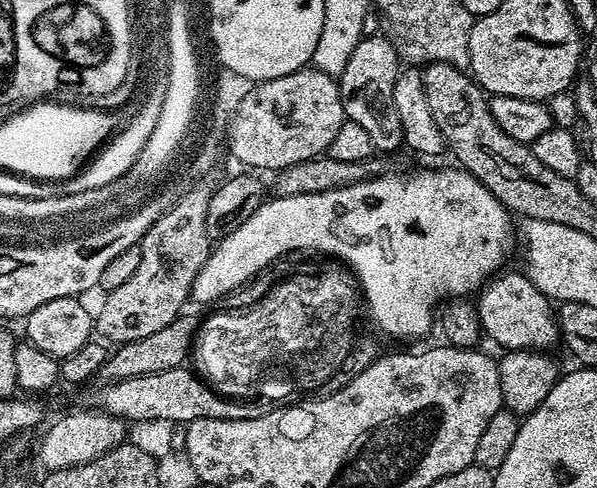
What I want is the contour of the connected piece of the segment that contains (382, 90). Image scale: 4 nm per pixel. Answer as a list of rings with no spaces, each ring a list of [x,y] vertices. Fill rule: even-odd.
[[[378,33],[361,38],[356,44],[356,49],[352,52],[344,72],[337,75],[336,78],[340,100],[347,119],[360,124],[360,128],[368,131],[374,149],[378,152],[403,149],[404,146],[400,116],[396,116],[394,107],[394,93],[399,73],[398,50],[389,40],[383,38],[381,33]]]

